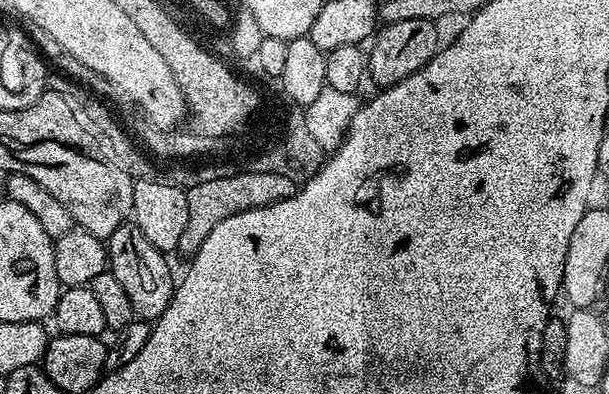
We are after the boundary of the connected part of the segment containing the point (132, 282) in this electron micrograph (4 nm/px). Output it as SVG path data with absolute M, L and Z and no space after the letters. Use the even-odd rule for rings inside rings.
M133 221L121 224L119 228L105 240L109 269L117 281L125 288L129 301L133 304L136 316L143 321L154 321L165 313L175 296L177 286L176 276L171 276L171 267L167 264L168 256L159 251L149 240L145 233Z

